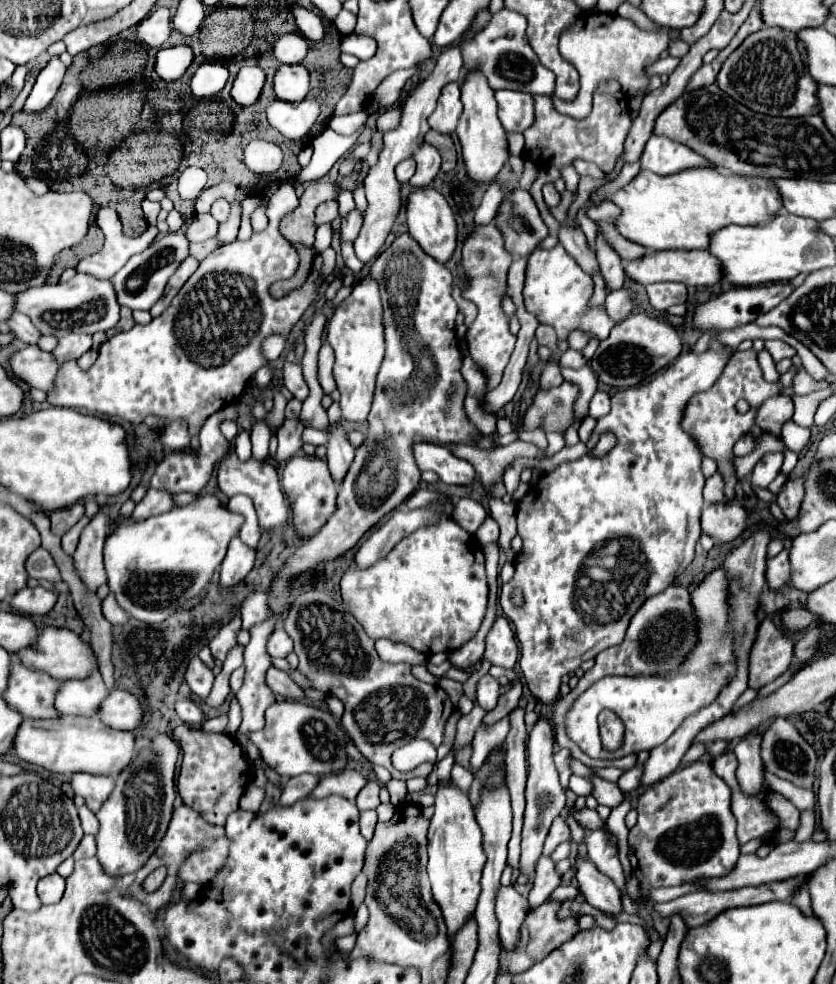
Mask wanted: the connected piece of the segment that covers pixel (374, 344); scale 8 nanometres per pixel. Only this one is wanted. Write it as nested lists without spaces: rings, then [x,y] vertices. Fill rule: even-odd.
[[[366,272],[360,280],[360,286],[352,290],[352,294],[334,310],[332,318],[326,324],[324,340],[332,346],[336,354],[334,364],[334,380],[342,394],[340,408],[342,418],[346,420],[366,420],[372,398],[374,398],[374,384],[376,374],[380,370],[386,342],[384,342],[384,324],[382,324],[382,300],[380,300],[380,286],[370,278],[370,272]]]

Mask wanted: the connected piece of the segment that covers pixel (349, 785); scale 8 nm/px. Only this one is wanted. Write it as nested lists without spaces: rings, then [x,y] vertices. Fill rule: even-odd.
[[[344,768],[338,774],[324,776],[308,798],[326,798],[332,794],[338,794],[338,796],[354,802],[358,792],[364,788],[364,784],[366,784],[364,776],[360,776],[356,770]]]

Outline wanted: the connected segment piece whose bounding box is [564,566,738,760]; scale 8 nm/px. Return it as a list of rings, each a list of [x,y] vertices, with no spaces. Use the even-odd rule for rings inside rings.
[[[722,566],[714,568],[690,594],[692,608],[698,622],[698,642],[680,666],[676,674],[668,676],[606,676],[580,694],[566,712],[564,726],[572,742],[580,746],[590,758],[614,760],[628,754],[638,754],[642,750],[652,750],[666,742],[674,730],[690,716],[714,702],[722,688],[736,674],[736,654],[734,654],[734,628],[732,628],[732,606],[730,606],[730,584],[726,570]],[[602,710],[612,710],[624,724],[624,742],[620,750],[604,750],[600,744],[596,718]]]

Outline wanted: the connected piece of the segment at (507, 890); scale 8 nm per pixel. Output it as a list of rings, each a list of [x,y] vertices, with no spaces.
[[[502,886],[496,896],[496,916],[500,922],[500,944],[512,952],[520,940],[520,926],[528,914],[528,900],[522,898],[512,886]]]

